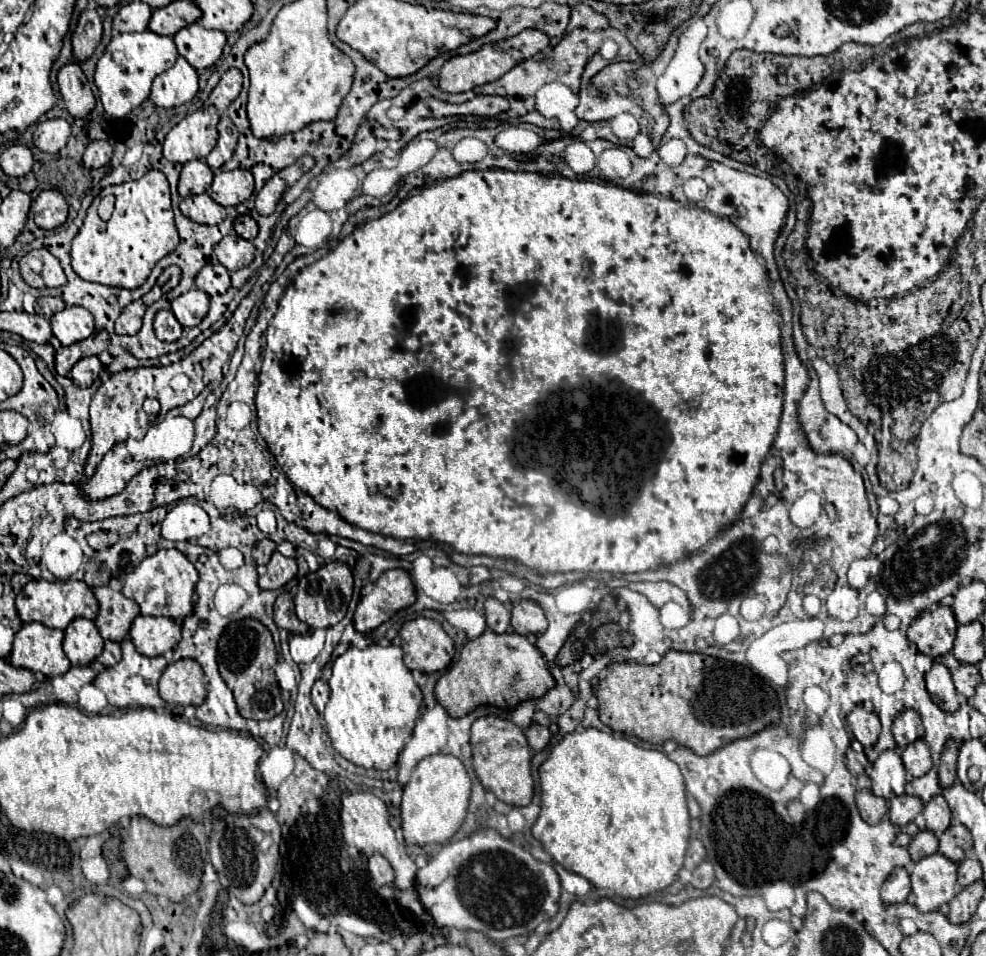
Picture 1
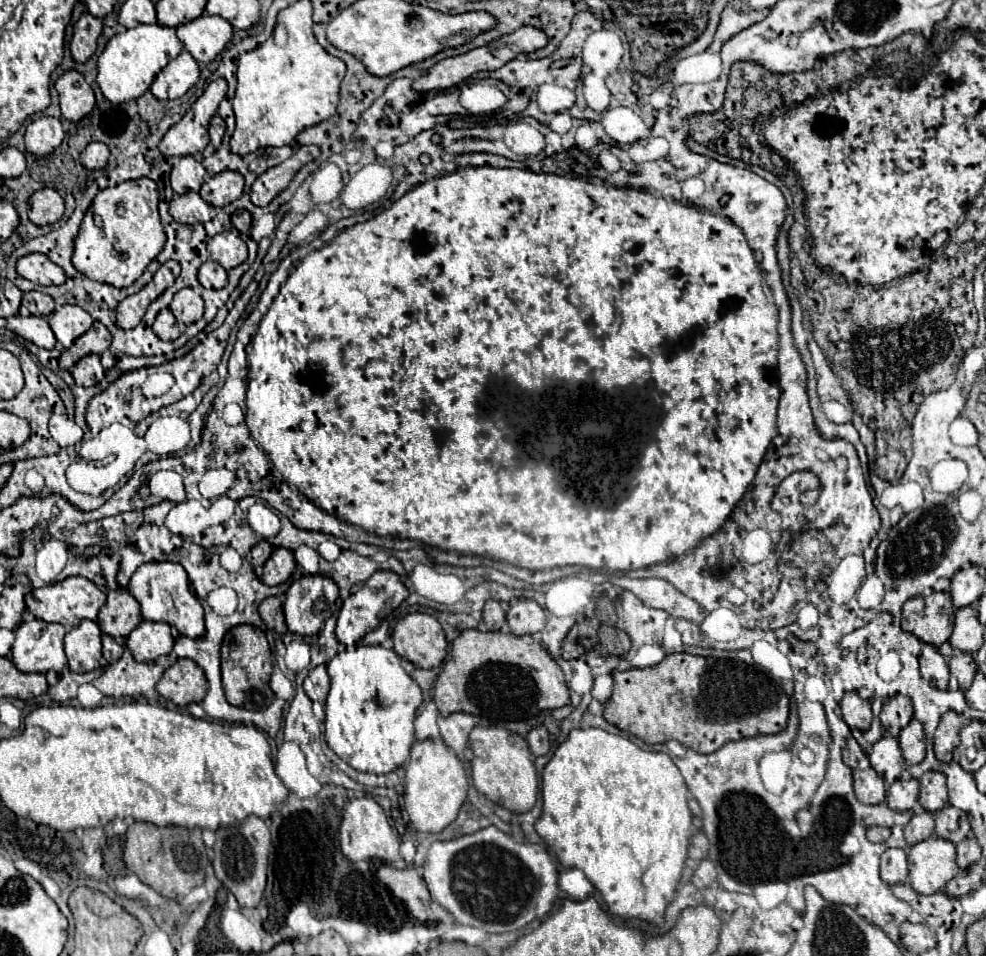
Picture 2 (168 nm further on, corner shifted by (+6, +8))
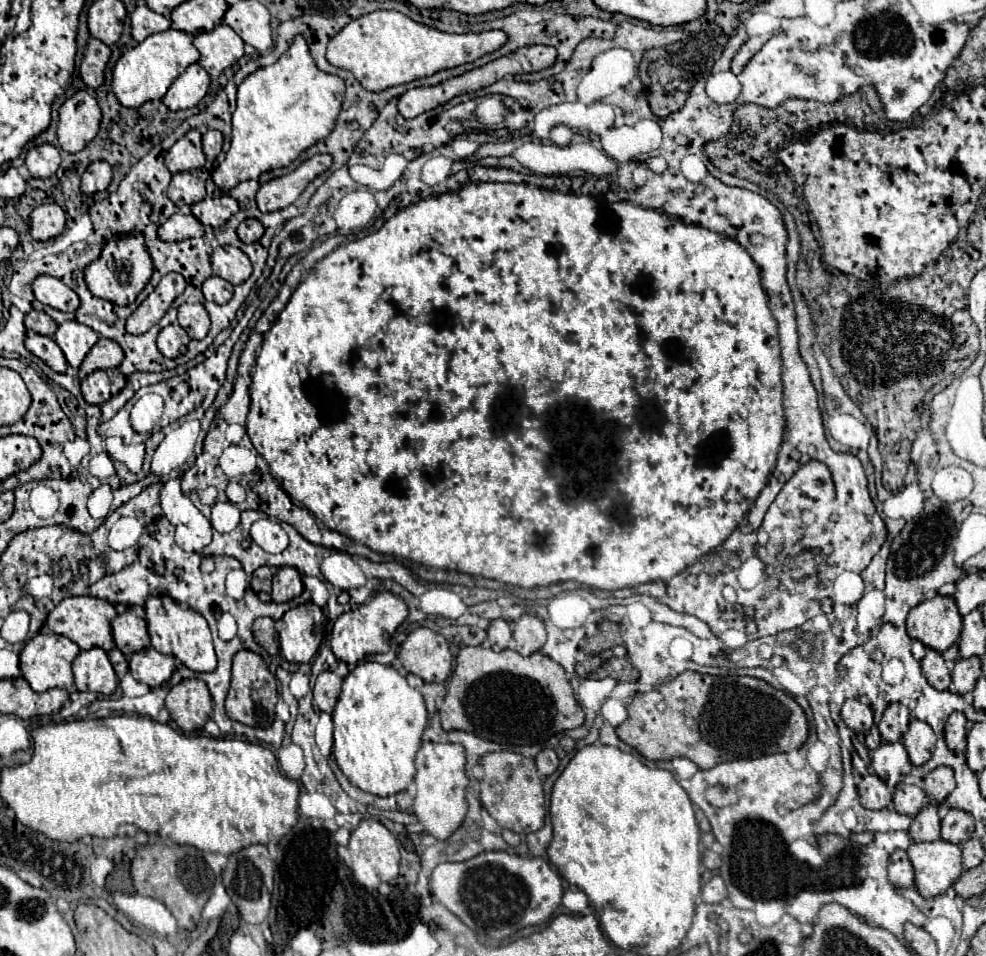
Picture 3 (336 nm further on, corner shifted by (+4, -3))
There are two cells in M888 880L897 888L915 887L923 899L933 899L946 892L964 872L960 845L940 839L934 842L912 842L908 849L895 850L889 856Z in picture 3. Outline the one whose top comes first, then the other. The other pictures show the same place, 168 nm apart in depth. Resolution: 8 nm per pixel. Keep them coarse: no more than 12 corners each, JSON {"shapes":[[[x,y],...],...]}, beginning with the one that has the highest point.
{"shapes":[[[912,842],[906,851],[923,899],[946,894],[964,872],[961,847]],[[906,849],[889,856],[888,880],[914,887],[914,868]]]}

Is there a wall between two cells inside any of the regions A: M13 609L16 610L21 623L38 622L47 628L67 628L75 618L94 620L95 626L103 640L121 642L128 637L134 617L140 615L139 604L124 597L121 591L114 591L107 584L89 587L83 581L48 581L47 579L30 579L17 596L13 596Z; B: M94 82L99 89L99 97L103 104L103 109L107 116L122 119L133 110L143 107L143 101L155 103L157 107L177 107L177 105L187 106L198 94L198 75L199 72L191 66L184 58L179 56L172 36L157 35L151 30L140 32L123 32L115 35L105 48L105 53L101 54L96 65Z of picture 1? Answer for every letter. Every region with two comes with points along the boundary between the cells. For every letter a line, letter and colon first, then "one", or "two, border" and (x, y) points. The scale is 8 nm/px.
A: two, border (92, 587), (93, 596), (97, 602), (97, 612), (94, 620)
B: two, border (179, 56), (172, 65), (152, 81), (148, 100)

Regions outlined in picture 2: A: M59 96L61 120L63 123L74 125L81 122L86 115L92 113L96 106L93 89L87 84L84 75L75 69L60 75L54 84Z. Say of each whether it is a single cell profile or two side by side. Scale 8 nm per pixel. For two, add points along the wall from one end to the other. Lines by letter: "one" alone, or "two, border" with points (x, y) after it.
A: one

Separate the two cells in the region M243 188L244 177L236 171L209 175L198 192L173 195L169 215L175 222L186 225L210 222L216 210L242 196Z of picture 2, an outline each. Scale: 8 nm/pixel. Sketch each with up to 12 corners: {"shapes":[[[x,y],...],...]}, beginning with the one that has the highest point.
{"shapes":[[[236,171],[209,175],[199,195],[216,210],[242,196]],[[199,192],[173,195],[168,212],[177,223],[210,222],[216,209]]]}

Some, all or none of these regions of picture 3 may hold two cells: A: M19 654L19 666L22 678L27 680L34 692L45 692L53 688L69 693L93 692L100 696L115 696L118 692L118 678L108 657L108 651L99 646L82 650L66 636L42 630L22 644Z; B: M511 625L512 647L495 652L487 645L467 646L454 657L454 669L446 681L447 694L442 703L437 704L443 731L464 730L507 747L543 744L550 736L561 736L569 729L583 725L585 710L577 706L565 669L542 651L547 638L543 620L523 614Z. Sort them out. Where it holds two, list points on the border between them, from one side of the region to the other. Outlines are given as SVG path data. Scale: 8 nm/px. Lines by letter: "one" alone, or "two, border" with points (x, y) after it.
A: two, border (81, 649), (71, 661), (73, 688), (75, 690)
B: two, border (511, 647), (522, 655), (528, 655), (533, 651), (541, 651)

